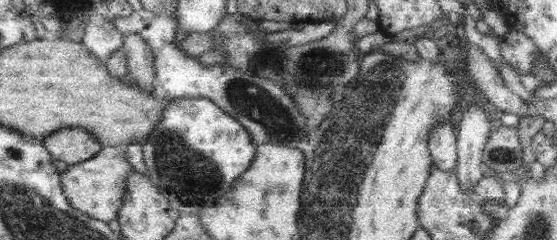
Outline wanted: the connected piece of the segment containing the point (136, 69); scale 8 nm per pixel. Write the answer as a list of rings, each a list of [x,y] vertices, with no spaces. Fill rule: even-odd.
[[[140,34],[126,36],[123,52],[129,60],[131,75],[148,92],[156,92],[157,64],[150,44]]]

